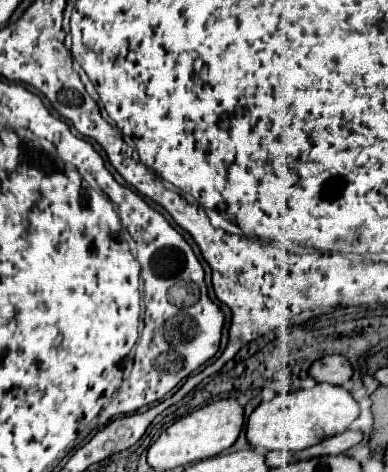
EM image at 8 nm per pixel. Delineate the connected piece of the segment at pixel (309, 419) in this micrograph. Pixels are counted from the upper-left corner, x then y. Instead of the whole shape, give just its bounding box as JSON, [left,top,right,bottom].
[247,384,359,452]

